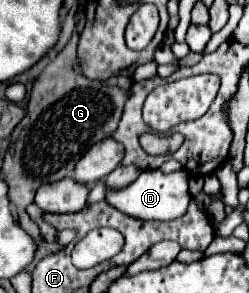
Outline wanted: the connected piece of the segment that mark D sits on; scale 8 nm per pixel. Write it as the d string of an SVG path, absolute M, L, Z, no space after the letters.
M160 169L154 171L142 171L138 179L122 189L110 189L106 187L106 203L124 215L138 217L138 219L158 219L158 221L172 221L180 215L184 215L188 201L192 199L188 191L188 179L190 173L186 169L174 171L174 173L162 173Z

